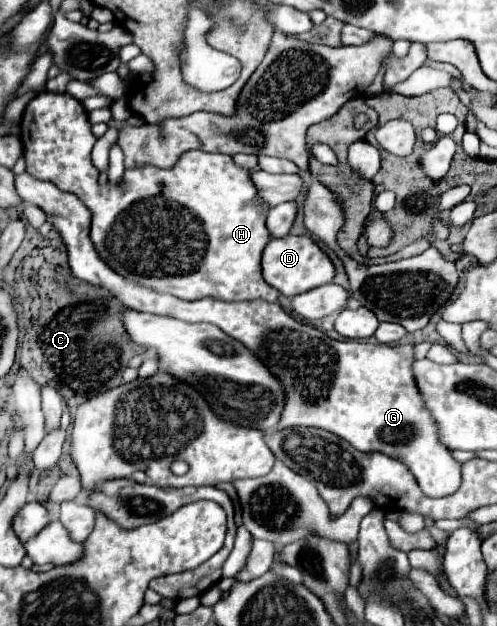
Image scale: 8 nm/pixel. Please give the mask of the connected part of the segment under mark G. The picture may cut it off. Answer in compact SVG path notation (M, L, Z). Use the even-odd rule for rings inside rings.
M30 174L16 178L16 192L24 204L28 202L44 208L46 220L54 230L58 230L68 250L68 264L78 280L110 290L114 298L118 298L124 306L138 312L170 316L186 322L210 322L230 338L242 342L266 366L270 366L270 372L278 376L284 388L284 412L278 424L280 430L314 426L334 432L360 452L382 452L390 458L402 460L402 464L406 464L416 476L426 496L448 496L458 490L460 462L456 462L450 450L438 442L436 424L426 412L412 376L410 366L414 362L414 354L410 344L386 346L370 342L332 340L320 330L296 322L276 302L222 302L214 298L182 302L170 294L128 282L126 278L110 270L96 254L88 238L90 210L86 210L74 194L66 194L52 182L36 180Z

